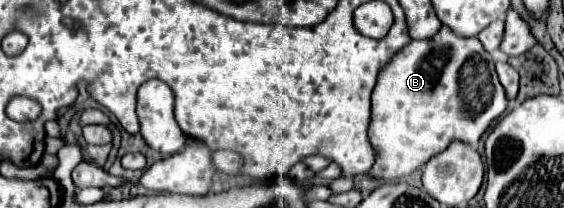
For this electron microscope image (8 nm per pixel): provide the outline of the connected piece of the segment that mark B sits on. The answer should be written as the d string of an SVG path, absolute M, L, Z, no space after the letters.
M442 25L434 37L412 41L396 53L378 77L378 85L372 93L370 123L370 141L376 149L376 163L370 169L370 177L384 181L402 179L422 167L432 155L442 153L452 139L460 139L476 147L492 121L506 111L506 105L508 99L494 71L494 61L484 51L478 37L458 37L452 29Z

